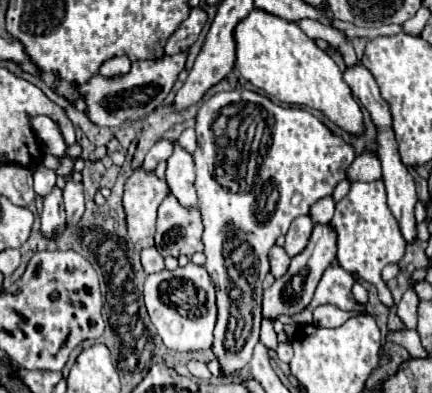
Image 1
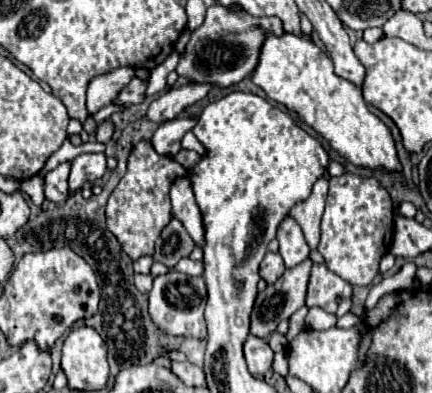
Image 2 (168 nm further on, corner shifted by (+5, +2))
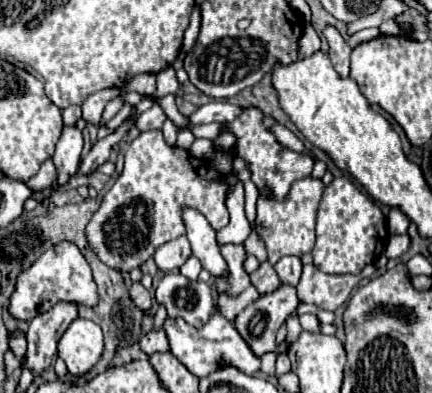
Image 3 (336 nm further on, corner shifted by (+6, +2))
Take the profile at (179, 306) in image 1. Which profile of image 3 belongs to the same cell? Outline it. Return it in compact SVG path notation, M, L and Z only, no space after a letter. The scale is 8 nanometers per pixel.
M169 272L155 290L157 304L165 306L169 318L183 318L187 324L201 328L215 312L211 284L189 280L179 272Z

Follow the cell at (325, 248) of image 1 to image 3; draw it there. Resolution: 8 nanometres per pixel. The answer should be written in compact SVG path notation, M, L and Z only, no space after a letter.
M281 284L275 292L271 294L263 294L259 296L255 302L251 302L237 318L235 318L235 328L239 330L239 334L243 336L243 340L253 348L253 352L257 356L263 356L269 350L277 350L277 352L285 352L287 344L275 346L275 334L277 330L283 326L283 322L291 316L291 312L297 310L297 288L291 284Z

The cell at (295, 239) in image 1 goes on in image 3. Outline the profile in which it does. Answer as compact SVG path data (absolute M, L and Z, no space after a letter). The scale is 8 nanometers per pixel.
M283 256L275 264L275 270L277 270L281 282L283 284L293 284L293 286L297 286L297 282L299 282L301 268L303 268L303 264L301 264L301 258L299 256Z

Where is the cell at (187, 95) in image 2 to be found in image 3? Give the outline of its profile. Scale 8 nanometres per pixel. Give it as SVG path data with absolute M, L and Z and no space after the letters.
M153 104L147 112L143 112L143 114L135 120L135 126L137 126L141 132L159 130L165 120L167 120L167 114L163 112L163 108L161 108L159 104Z

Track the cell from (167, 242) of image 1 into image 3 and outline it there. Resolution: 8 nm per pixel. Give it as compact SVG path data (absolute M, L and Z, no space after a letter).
M179 236L155 250L155 264L163 272L173 272L183 266L183 262L191 256L191 246L187 236Z

